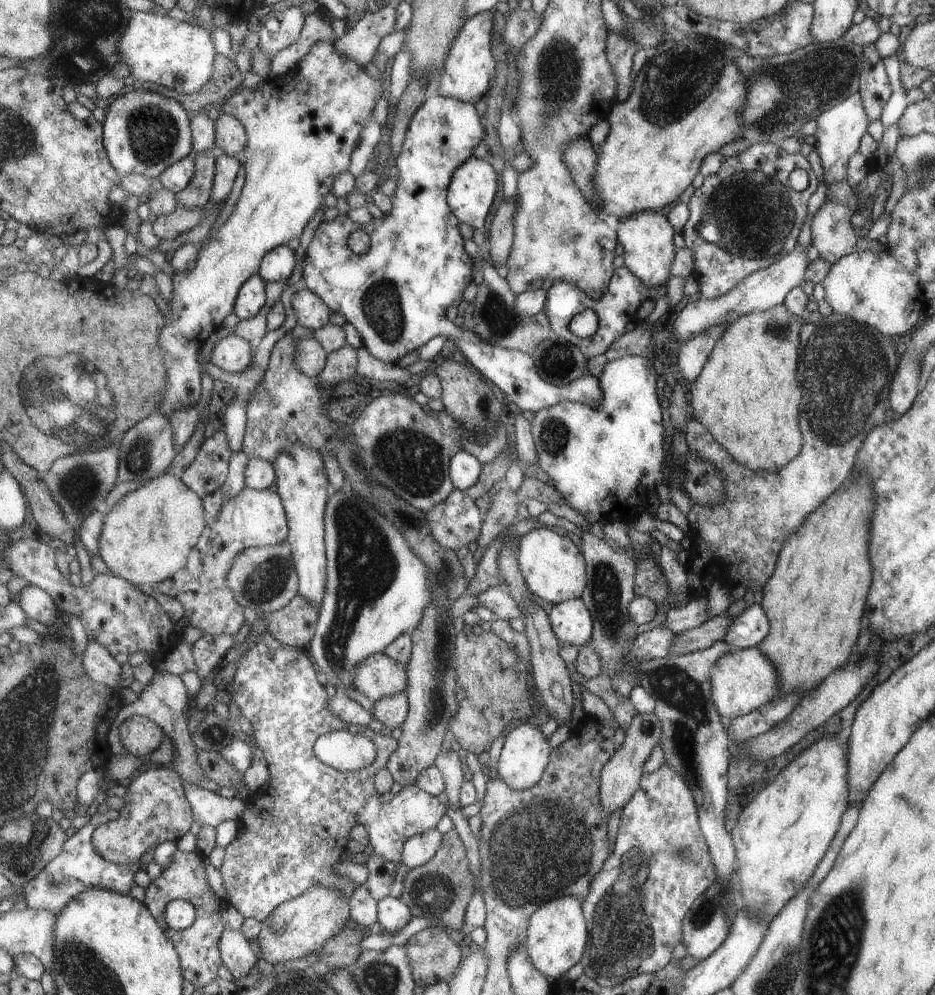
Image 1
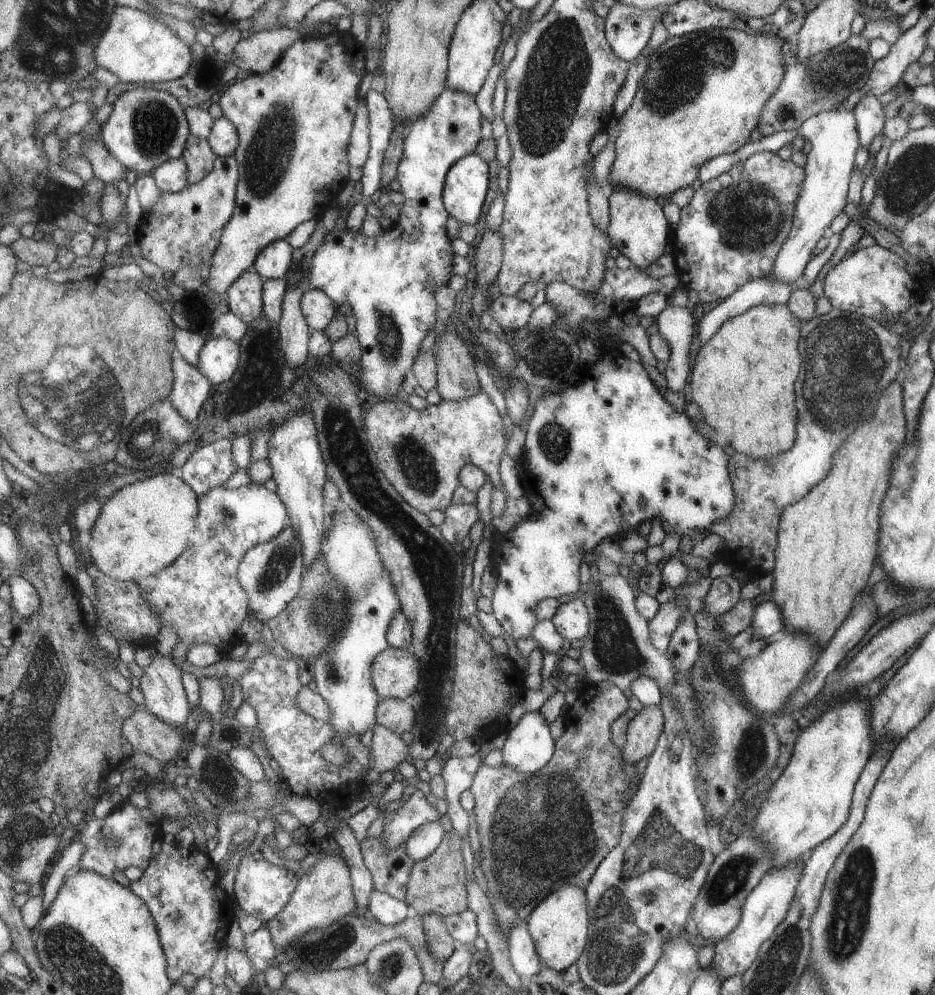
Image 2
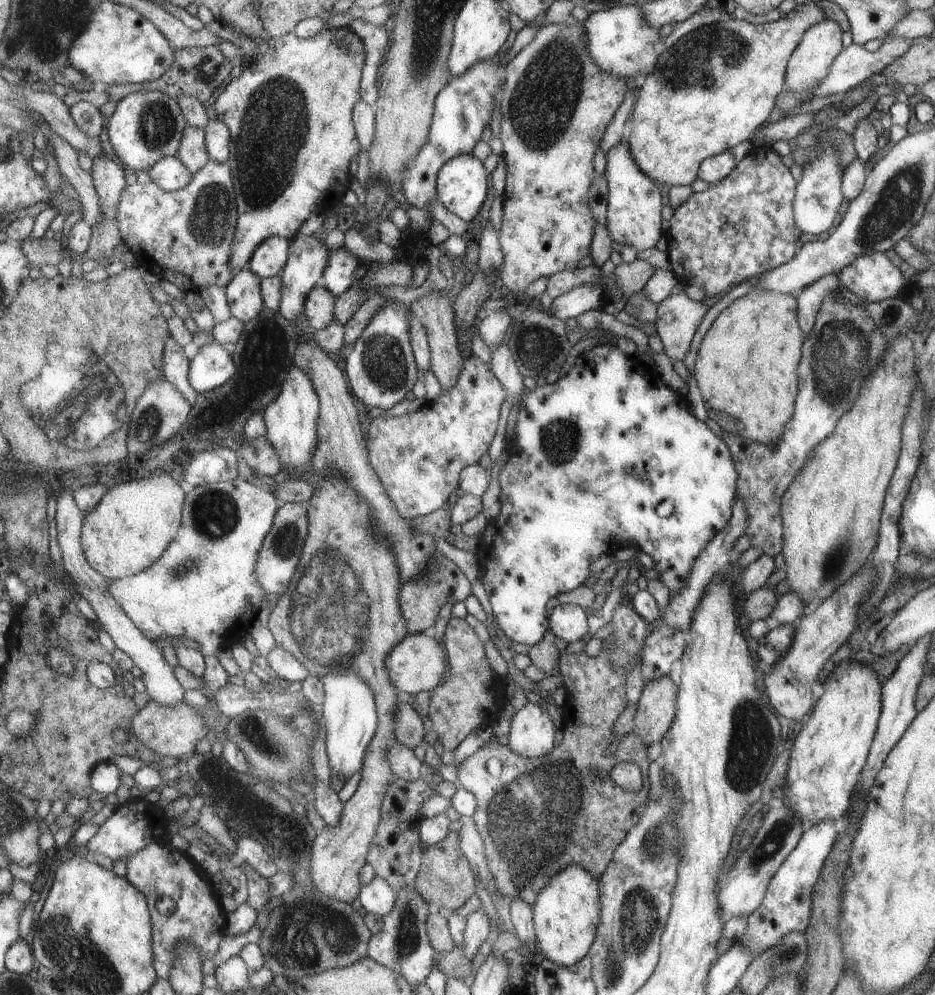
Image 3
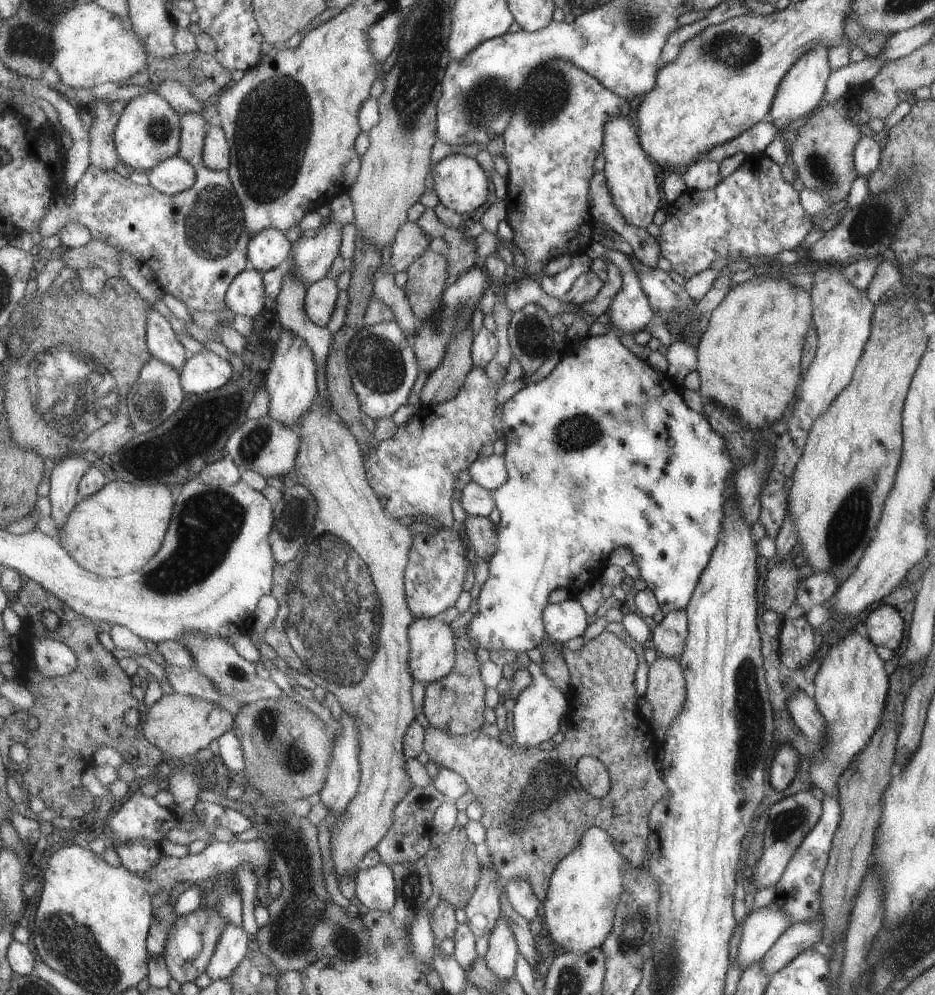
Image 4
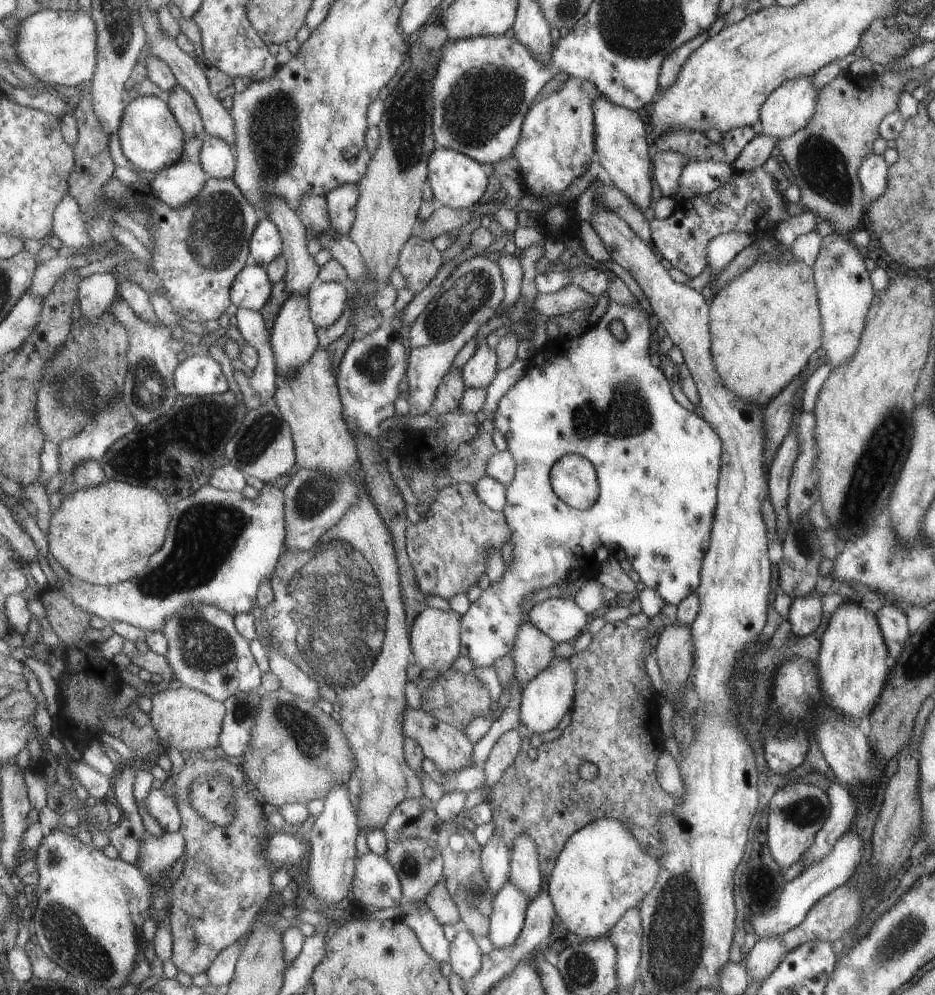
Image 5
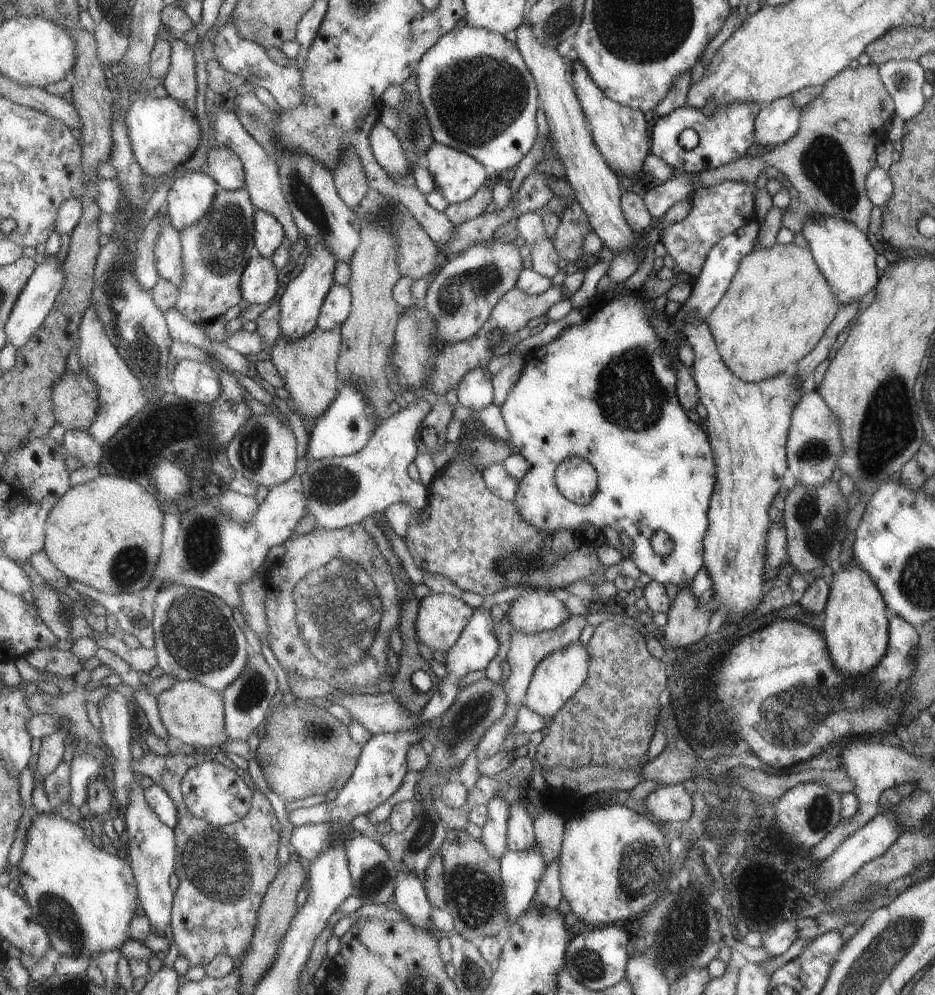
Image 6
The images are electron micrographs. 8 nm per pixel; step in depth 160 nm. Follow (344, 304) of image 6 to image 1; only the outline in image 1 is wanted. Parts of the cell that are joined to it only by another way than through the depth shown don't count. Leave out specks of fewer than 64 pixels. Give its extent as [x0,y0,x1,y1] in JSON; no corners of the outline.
[291,288,332,330]

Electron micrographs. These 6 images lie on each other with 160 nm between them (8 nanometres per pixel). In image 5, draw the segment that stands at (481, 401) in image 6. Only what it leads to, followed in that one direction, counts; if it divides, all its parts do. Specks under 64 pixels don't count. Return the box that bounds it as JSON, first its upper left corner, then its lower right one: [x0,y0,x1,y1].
[462,343,498,389]

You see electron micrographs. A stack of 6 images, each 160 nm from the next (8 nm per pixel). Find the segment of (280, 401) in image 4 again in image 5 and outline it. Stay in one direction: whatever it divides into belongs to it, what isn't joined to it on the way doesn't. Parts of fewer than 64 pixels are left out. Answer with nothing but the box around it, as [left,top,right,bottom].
[272,292,319,377]

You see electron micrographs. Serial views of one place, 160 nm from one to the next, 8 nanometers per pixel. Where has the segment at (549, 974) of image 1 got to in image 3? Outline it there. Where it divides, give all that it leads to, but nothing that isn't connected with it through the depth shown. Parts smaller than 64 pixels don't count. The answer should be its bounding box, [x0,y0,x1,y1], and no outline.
[534,865,602,966]

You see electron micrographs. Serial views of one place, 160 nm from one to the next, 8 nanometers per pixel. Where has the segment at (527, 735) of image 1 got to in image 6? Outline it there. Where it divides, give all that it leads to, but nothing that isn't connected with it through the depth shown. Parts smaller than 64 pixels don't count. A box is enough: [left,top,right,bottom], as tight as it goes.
[526,641,590,719]

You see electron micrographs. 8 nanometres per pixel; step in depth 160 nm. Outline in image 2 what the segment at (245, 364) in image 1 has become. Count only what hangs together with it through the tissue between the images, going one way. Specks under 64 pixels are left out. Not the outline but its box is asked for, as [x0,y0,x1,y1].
[199,337,241,384]

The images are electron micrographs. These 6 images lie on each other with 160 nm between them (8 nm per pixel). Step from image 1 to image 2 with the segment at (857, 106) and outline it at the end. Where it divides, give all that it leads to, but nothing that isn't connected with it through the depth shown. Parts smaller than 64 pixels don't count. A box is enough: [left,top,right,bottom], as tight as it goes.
[768,108,860,283]

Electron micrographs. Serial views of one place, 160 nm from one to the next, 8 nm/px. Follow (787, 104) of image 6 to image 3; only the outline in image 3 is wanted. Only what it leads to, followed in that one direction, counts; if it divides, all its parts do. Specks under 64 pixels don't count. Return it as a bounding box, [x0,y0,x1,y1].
[783,18,842,95]

